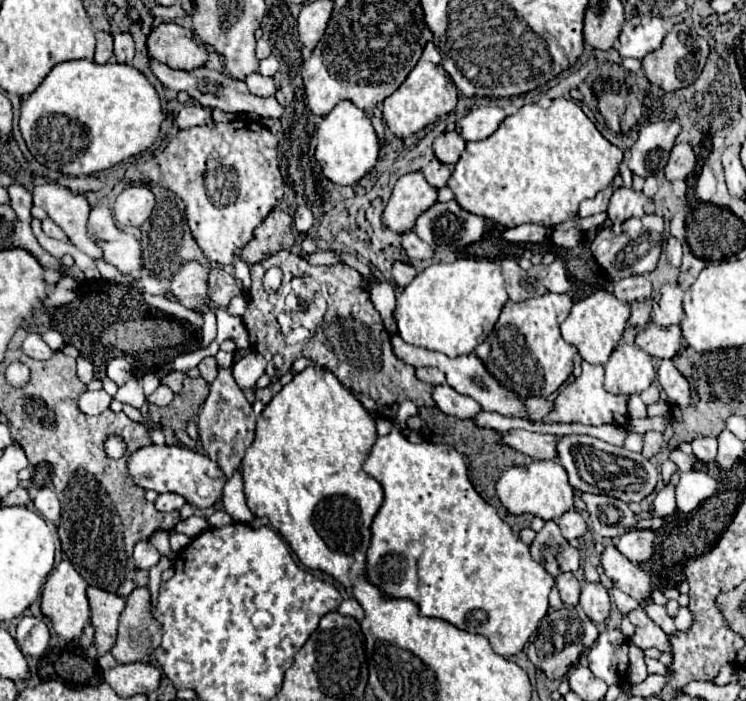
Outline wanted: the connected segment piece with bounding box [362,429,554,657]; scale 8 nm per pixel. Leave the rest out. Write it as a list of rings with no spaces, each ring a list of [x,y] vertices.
[[[394,429],[390,435],[376,439],[376,443],[372,445],[372,449],[370,449],[370,453],[368,453],[362,467],[384,489],[384,503],[382,503],[380,511],[376,513],[374,525],[372,525],[372,545],[370,545],[370,557],[368,557],[368,577],[370,577],[370,581],[374,585],[378,585],[390,597],[406,597],[406,599],[416,601],[416,605],[420,607],[424,617],[444,619],[444,621],[456,625],[458,629],[484,635],[486,639],[490,639],[492,649],[502,657],[512,657],[512,655],[520,653],[524,649],[526,641],[530,639],[530,635],[536,631],[540,619],[548,612],[548,595],[550,595],[550,589],[554,585],[554,577],[548,575],[548,571],[530,557],[528,545],[522,543],[522,539],[518,535],[514,535],[510,525],[506,525],[498,517],[496,509],[476,493],[476,489],[472,487],[472,483],[468,479],[468,467],[464,463],[464,457],[452,445],[434,445],[434,443],[426,443],[426,441],[414,445],[406,437],[402,437],[402,433],[398,429]]]

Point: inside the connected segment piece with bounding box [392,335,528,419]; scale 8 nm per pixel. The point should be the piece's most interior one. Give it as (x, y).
(467, 374)

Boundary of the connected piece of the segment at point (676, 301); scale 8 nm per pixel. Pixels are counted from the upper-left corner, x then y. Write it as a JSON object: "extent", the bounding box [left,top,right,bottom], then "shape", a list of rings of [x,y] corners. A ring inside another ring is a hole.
{"extent":[654,285,682,327],"shape":[[[664,285],[660,289],[660,301],[654,303],[654,323],[668,327],[682,321],[682,289],[678,285]]]}

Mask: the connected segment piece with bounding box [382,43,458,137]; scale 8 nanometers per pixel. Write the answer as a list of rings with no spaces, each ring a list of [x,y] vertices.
[[[428,43],[420,61],[410,71],[406,81],[390,97],[384,99],[384,109],[382,109],[384,121],[396,137],[408,137],[420,131],[422,127],[426,127],[428,123],[434,123],[438,117],[448,115],[456,107],[456,101],[458,101],[458,89],[454,81],[448,77],[448,73],[442,69],[442,57],[436,45]]]

